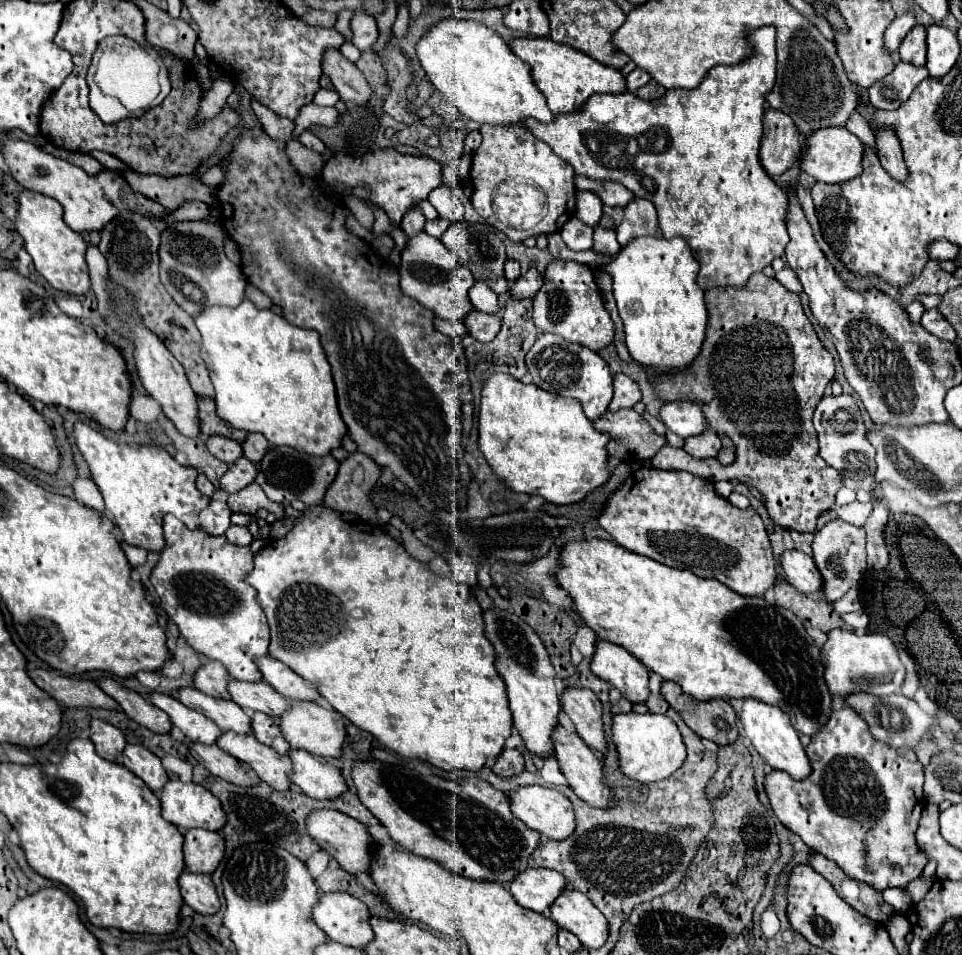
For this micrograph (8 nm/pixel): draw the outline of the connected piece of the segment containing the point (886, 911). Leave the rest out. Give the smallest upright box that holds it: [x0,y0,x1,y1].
[848,883,896,923]

